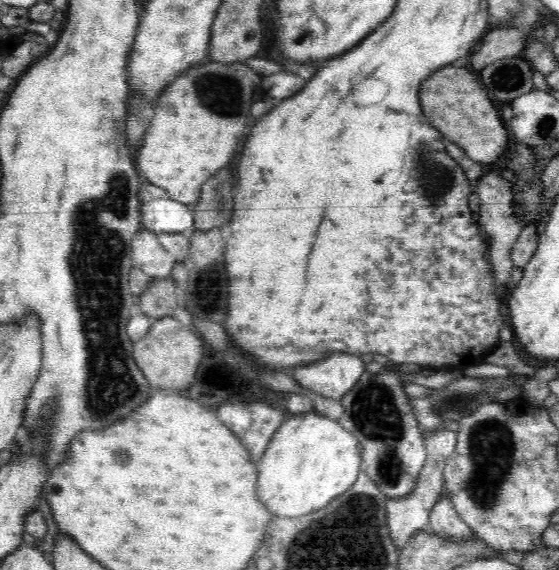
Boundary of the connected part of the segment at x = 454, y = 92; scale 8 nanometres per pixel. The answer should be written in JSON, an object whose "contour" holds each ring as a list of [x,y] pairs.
{"contour":[[[469,66],[438,68],[422,82],[420,91],[426,124],[436,128],[444,140],[457,144],[474,162],[493,163],[512,147],[504,120]]]}

